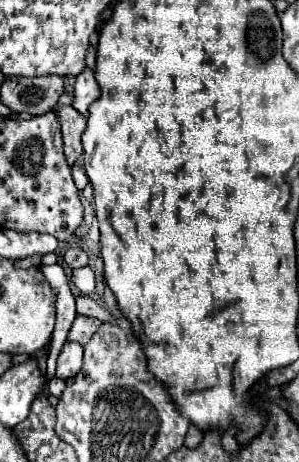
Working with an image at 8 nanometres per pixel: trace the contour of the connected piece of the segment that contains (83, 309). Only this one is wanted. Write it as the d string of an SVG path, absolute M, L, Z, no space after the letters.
M87 295L77 297L77 315L95 317L95 319L99 319L99 321L109 321L109 323L113 321L111 313L109 313L105 307L101 307L97 301L93 301L91 297L87 297Z

